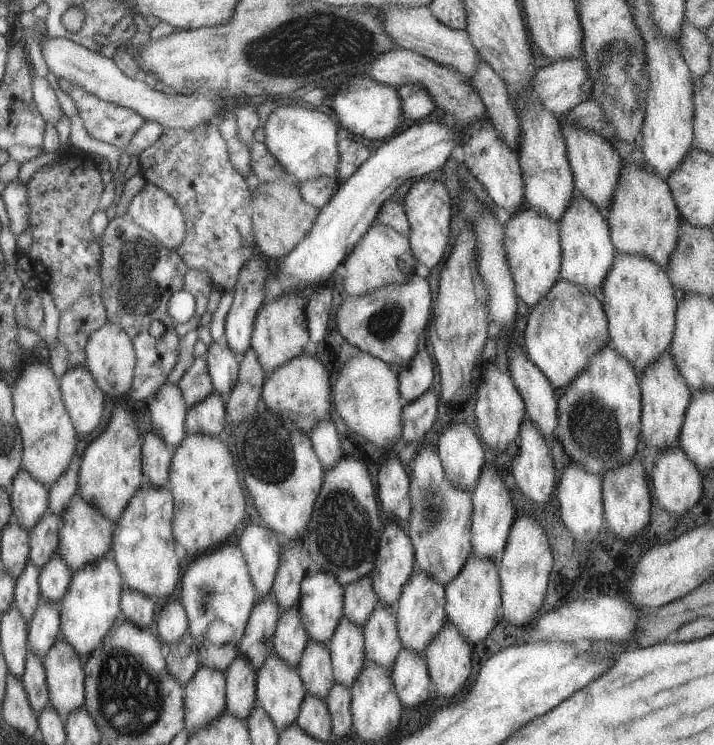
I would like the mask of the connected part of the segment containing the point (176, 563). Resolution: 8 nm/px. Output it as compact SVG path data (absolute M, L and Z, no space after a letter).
M150 481L138 488L119 519L113 523L113 556L125 584L121 592L121 616L140 627L154 629L156 599L168 598L180 580L180 562L173 535L173 494L170 488Z

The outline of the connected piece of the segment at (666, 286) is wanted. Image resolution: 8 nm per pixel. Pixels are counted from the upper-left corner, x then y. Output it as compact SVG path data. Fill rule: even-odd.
M618 252L614 255L597 296L608 319L609 344L630 361L637 375L664 351L670 351L677 313L676 292L665 268L650 257Z

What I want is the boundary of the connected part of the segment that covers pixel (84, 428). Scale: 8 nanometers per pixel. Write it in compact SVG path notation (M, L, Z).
M86 365L68 368L60 377L65 407L79 436L90 434L100 424L106 396Z

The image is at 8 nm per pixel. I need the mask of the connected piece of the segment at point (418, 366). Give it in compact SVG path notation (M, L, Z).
M422 344L411 363L397 373L399 393L404 402L422 396L434 382L434 362Z

